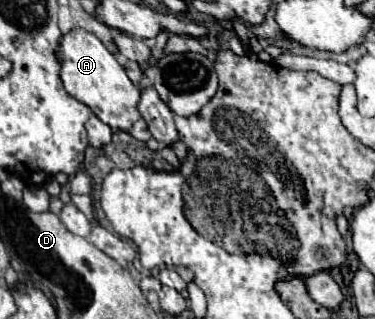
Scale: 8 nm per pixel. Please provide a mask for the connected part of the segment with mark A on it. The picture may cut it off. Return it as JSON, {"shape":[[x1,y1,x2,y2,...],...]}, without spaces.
{"shape":[[75,29,63,35,57,55,61,59,61,81,65,91,77,101,85,103,103,123,111,129,129,131,135,121,141,119,137,103,139,89,131,83,125,69,117,63,115,55,107,51,107,47,89,31]]}

